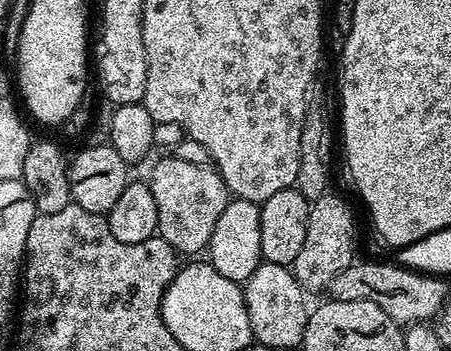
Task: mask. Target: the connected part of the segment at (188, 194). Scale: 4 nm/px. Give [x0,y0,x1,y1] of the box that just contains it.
[146,154,228,254]

